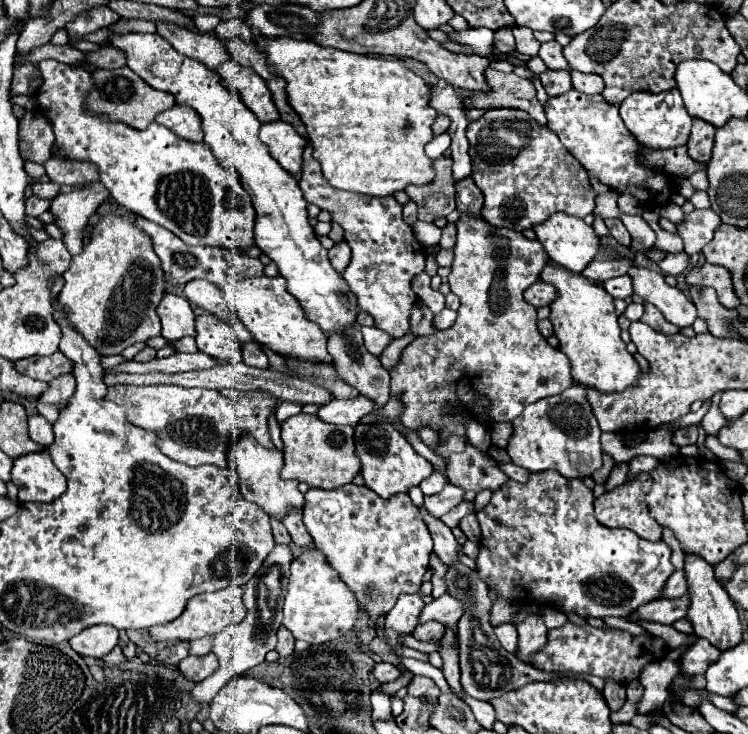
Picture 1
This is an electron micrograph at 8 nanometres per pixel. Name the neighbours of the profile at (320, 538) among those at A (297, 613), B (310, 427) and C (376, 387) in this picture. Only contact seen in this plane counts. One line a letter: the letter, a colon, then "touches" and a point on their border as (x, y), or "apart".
A: touches (338, 576)
B: touches (331, 489)
C: apart

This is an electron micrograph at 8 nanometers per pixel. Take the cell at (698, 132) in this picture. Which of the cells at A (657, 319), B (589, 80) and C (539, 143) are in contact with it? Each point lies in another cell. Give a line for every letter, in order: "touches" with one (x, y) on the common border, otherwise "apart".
A: apart
B: apart
C: apart

